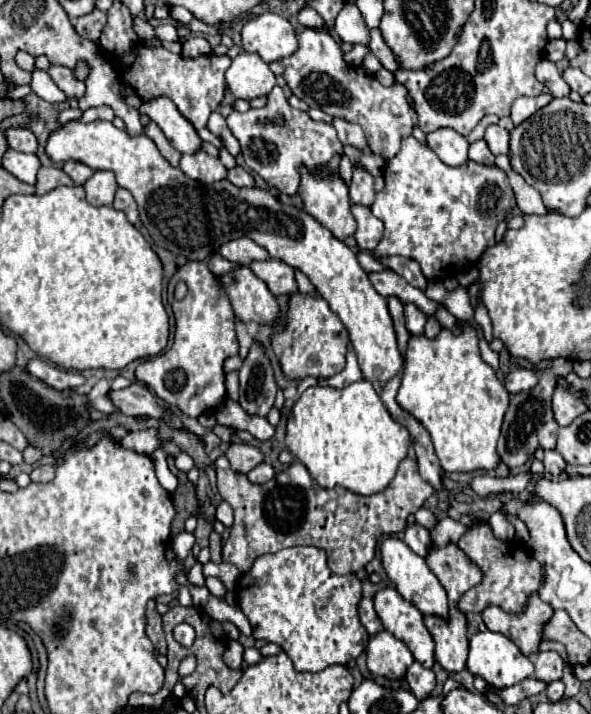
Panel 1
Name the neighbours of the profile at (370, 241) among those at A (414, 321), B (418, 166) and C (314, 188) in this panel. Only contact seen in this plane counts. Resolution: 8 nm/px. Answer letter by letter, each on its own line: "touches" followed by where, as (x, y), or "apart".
A: apart
B: touches (383, 228)
C: touches (354, 219)

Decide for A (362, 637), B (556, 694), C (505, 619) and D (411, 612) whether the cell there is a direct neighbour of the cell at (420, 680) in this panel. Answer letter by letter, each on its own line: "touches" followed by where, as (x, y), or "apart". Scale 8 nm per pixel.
A: apart
B: apart
C: apart
D: touches (422, 665)

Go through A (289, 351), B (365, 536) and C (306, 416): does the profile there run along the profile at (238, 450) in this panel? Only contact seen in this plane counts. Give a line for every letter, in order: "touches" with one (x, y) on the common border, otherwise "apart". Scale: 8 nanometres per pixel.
A: apart
B: touches (232, 468)
C: apart

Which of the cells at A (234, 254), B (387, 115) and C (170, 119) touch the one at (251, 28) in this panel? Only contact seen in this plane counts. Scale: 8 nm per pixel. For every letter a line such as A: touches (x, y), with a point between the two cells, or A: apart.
A: apart
B: touches (294, 51)
C: apart

